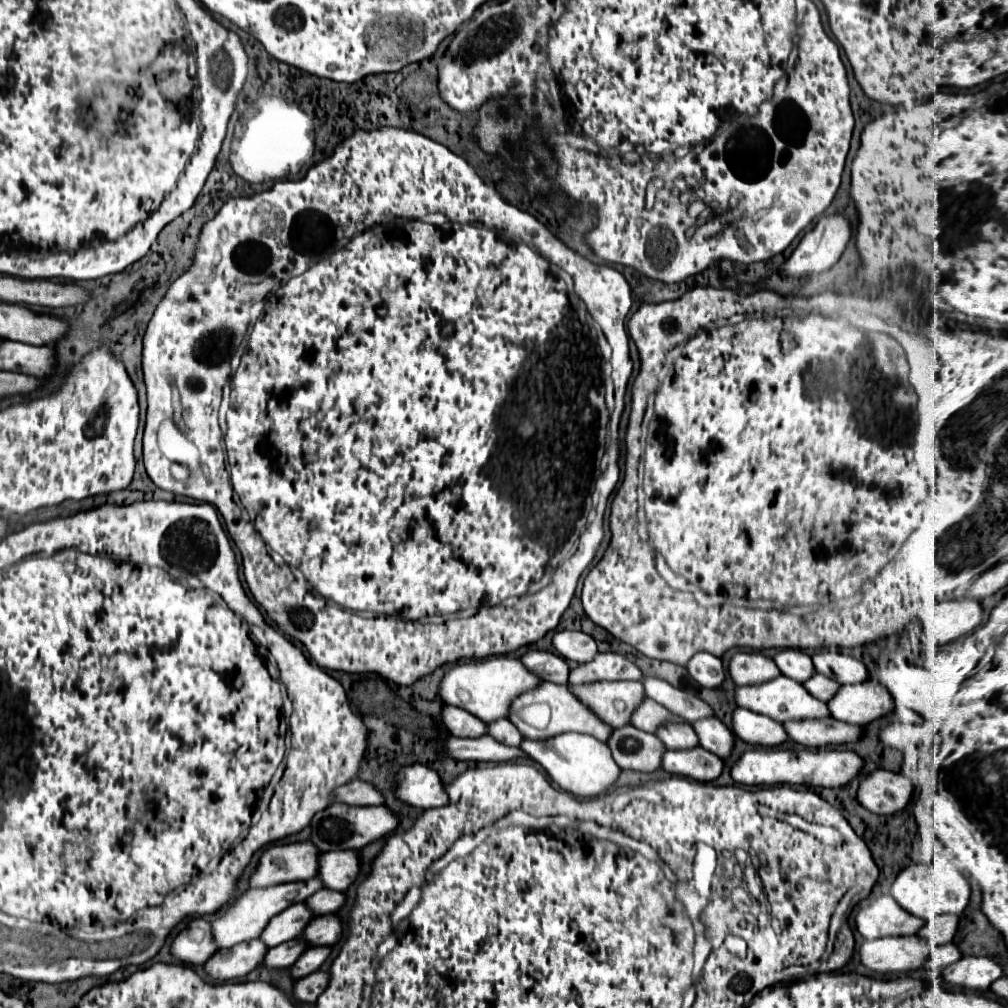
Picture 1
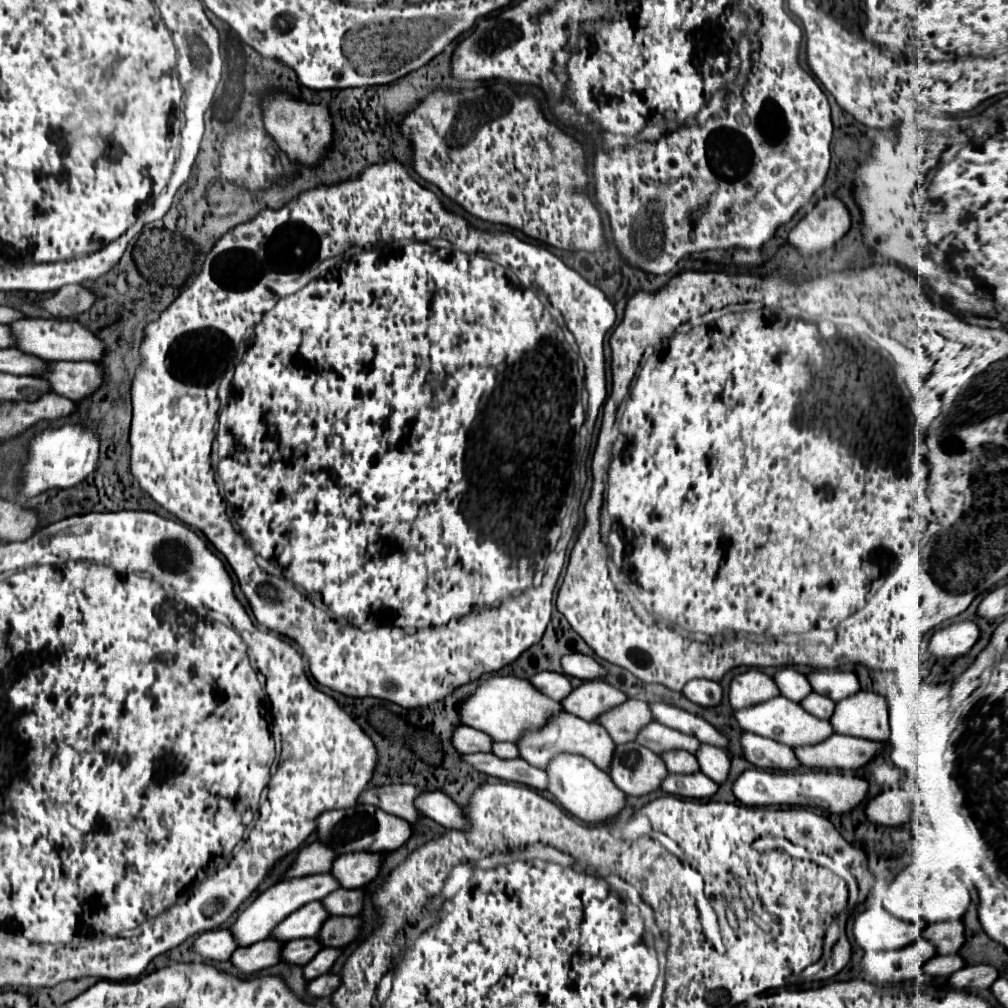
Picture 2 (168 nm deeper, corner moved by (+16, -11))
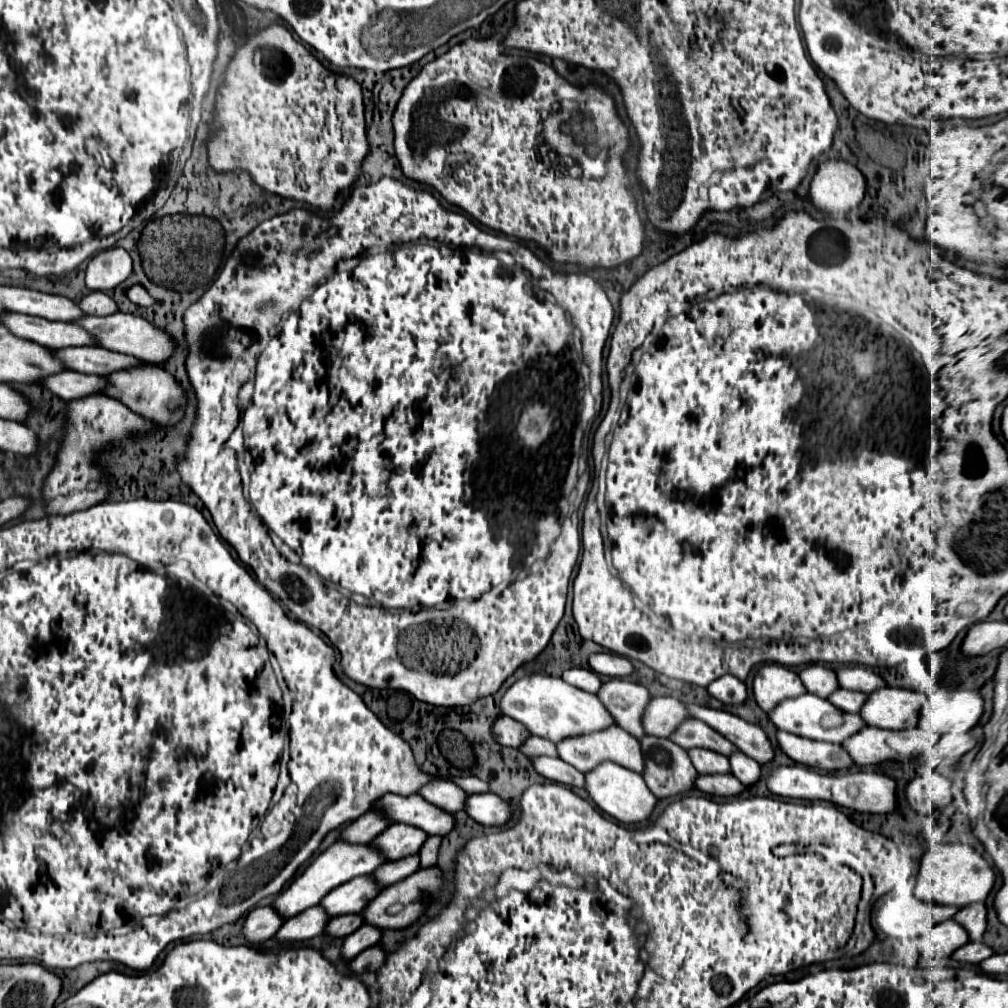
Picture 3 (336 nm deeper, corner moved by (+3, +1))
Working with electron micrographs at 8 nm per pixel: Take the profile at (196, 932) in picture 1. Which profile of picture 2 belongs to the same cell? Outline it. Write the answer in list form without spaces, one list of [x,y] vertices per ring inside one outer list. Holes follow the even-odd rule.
[[[226,928],[210,930],[200,934],[190,952],[196,954],[198,960],[212,960],[212,962],[226,962],[228,956],[238,948],[238,944],[232,940],[232,934]]]

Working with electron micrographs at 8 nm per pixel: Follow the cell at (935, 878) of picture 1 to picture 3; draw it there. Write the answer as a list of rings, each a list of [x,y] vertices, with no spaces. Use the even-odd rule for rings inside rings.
[[[931,844],[921,860],[919,878],[915,884],[915,896],[921,900],[927,900],[927,902],[963,908],[963,906],[975,904],[975,902],[985,902],[993,884],[995,884],[995,874],[991,870],[991,866],[971,846]]]

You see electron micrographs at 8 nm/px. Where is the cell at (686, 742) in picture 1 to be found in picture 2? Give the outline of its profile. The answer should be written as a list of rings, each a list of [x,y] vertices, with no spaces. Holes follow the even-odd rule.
[[[668,750],[662,752],[660,758],[664,760],[668,772],[698,772],[698,764],[696,764],[696,756],[686,752],[686,750]]]

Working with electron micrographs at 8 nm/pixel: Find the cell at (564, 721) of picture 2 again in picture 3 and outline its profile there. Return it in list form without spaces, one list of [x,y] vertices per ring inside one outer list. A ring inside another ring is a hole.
[[[611,726],[607,730],[593,732],[593,734],[587,734],[587,736],[575,736],[575,738],[569,738],[569,740],[561,740],[557,744],[557,750],[559,750],[561,760],[569,762],[571,766],[575,766],[581,772],[591,772],[593,768],[597,768],[601,762],[607,762],[607,760],[615,762],[623,768],[629,768],[633,772],[639,772],[639,774],[645,770],[645,760],[641,756],[639,740],[619,726]]]

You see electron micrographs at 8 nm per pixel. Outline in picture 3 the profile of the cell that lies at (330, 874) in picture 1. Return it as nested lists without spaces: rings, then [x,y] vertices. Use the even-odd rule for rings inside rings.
[[[391,824],[391,828],[377,836],[377,840],[373,840],[371,844],[377,850],[381,850],[387,856],[387,860],[399,860],[417,854],[427,838],[429,834],[417,826]]]

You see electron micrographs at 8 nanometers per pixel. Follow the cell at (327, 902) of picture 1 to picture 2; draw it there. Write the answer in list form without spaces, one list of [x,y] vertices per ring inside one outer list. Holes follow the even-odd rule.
[[[338,888],[322,900],[322,906],[330,916],[356,916],[362,910],[362,890]]]

